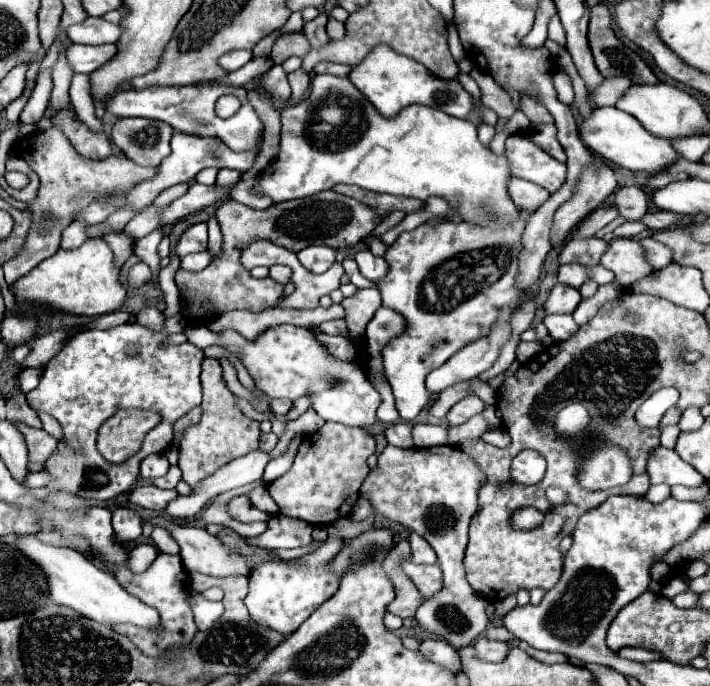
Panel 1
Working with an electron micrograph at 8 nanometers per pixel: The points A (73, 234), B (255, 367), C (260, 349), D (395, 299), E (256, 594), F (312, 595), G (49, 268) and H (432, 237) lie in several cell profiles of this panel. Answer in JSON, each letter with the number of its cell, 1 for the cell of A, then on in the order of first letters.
{"A":1,"B":2,"C":2,"D":3,"E":4,"F":4,"G":5,"H":3}

